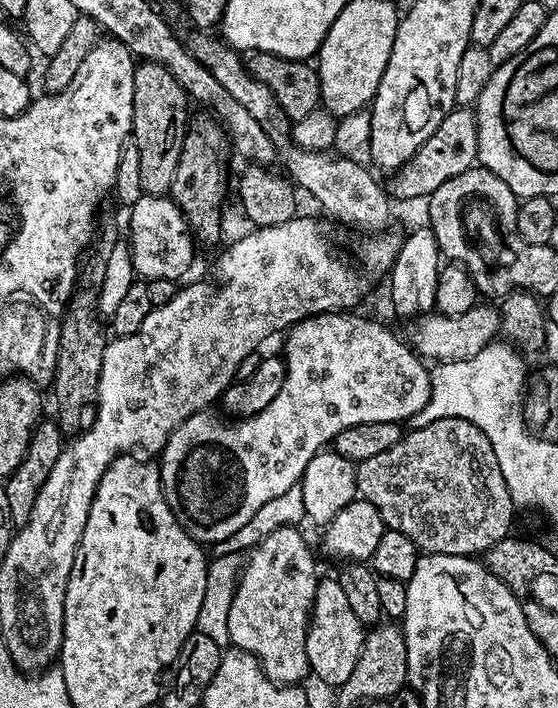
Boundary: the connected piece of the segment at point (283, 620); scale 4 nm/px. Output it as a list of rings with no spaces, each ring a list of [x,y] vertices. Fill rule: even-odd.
[[[299,527],[274,530],[253,548],[243,565],[236,593],[230,602],[228,629],[235,647],[258,658],[262,670],[275,684],[296,686],[309,679],[306,634],[318,575],[316,560]]]

